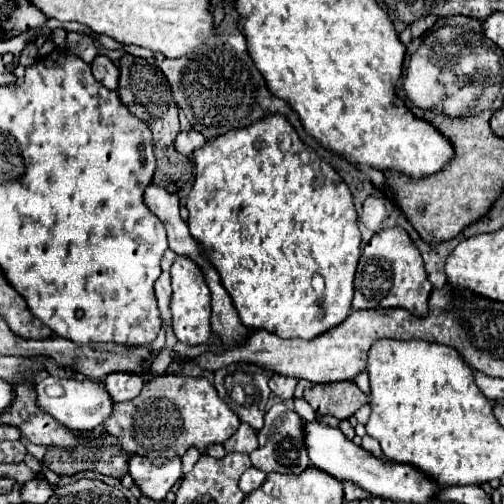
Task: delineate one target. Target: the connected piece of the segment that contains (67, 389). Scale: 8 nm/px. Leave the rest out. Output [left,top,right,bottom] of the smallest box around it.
[34,377,114,431]

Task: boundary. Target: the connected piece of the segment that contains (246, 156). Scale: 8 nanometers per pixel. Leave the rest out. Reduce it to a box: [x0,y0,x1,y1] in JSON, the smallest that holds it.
[186,115,360,339]

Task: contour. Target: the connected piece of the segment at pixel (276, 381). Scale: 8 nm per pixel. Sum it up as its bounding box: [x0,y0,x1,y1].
[270,375,298,399]

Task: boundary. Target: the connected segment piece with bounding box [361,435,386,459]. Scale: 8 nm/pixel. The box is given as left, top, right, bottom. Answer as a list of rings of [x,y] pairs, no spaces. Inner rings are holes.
[[[368,435],[363,436],[361,440],[361,446],[374,456],[380,459],[386,459],[382,453],[380,444],[372,437]]]

